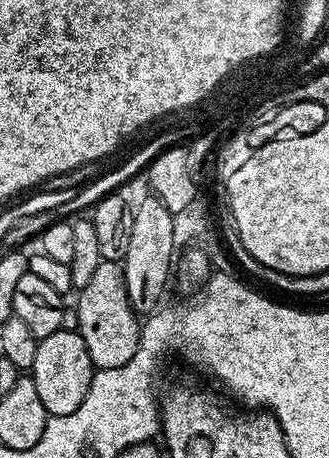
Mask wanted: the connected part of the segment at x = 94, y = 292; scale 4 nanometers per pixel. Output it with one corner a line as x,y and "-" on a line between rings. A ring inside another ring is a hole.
103,261
96,265
96,273
92,273
88,285
77,292
79,317
77,332
84,345
88,345
88,357
94,362
97,370
116,369
116,365
125,365
132,353
138,348
140,334
140,316
128,301
128,289
124,281
124,269
121,263

